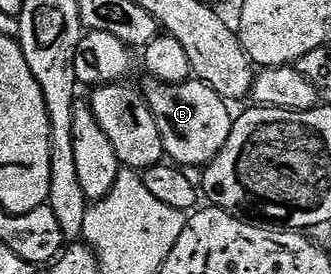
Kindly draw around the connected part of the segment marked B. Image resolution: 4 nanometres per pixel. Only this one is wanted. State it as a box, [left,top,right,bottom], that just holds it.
[141,78,234,169]

